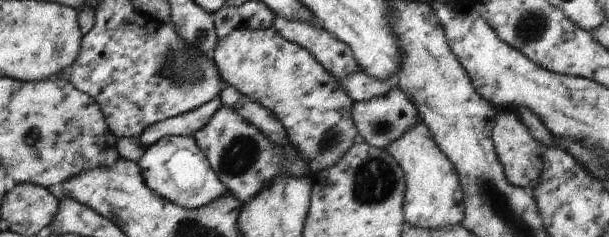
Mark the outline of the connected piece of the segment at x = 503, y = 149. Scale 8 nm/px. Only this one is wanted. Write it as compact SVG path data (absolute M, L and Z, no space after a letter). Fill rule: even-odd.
M503 109L495 114L491 130L491 141L497 159L503 166L506 180L512 185L523 190L532 188L539 179L541 160L538 156L540 147L530 134L521 120L511 110Z

